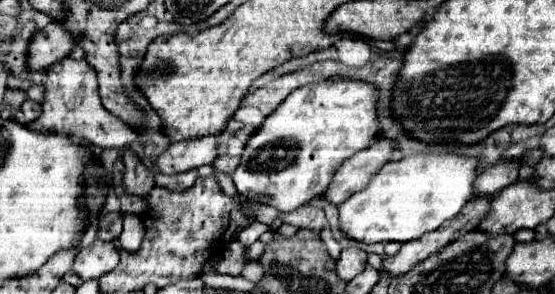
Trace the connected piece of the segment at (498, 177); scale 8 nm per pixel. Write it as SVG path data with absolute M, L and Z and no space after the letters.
M499 160L497 164L489 166L475 182L473 198L479 198L481 194L495 194L509 184L513 184L519 178L519 162L513 160Z

